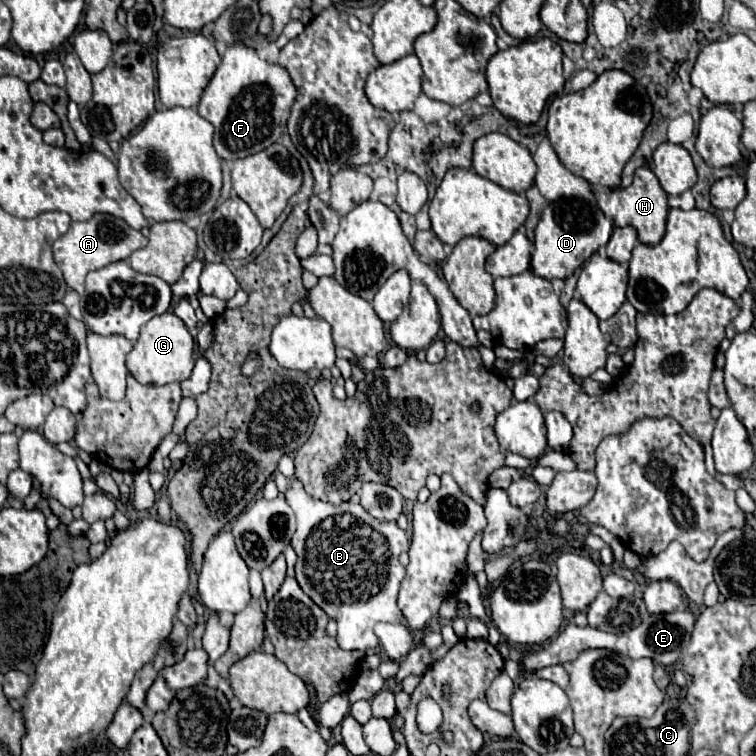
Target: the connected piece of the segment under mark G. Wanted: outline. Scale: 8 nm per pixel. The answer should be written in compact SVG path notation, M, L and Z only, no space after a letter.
M173 311L157 315L145 323L133 351L127 355L127 369L141 385L167 385L173 381L181 383L191 375L193 365L193 337Z

